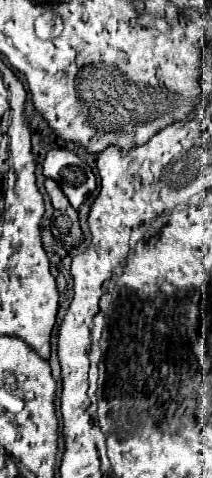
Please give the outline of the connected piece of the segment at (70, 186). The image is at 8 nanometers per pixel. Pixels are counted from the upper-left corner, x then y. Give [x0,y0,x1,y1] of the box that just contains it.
[43,149,95,209]

